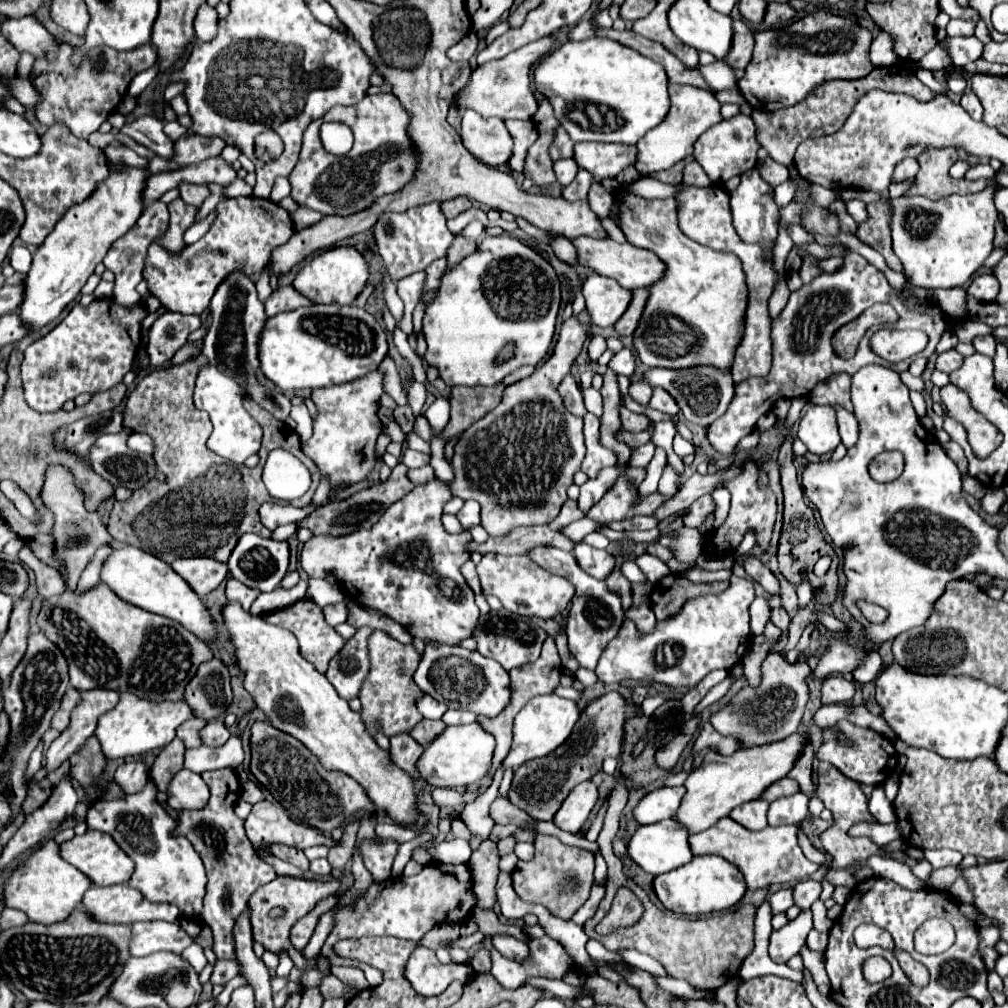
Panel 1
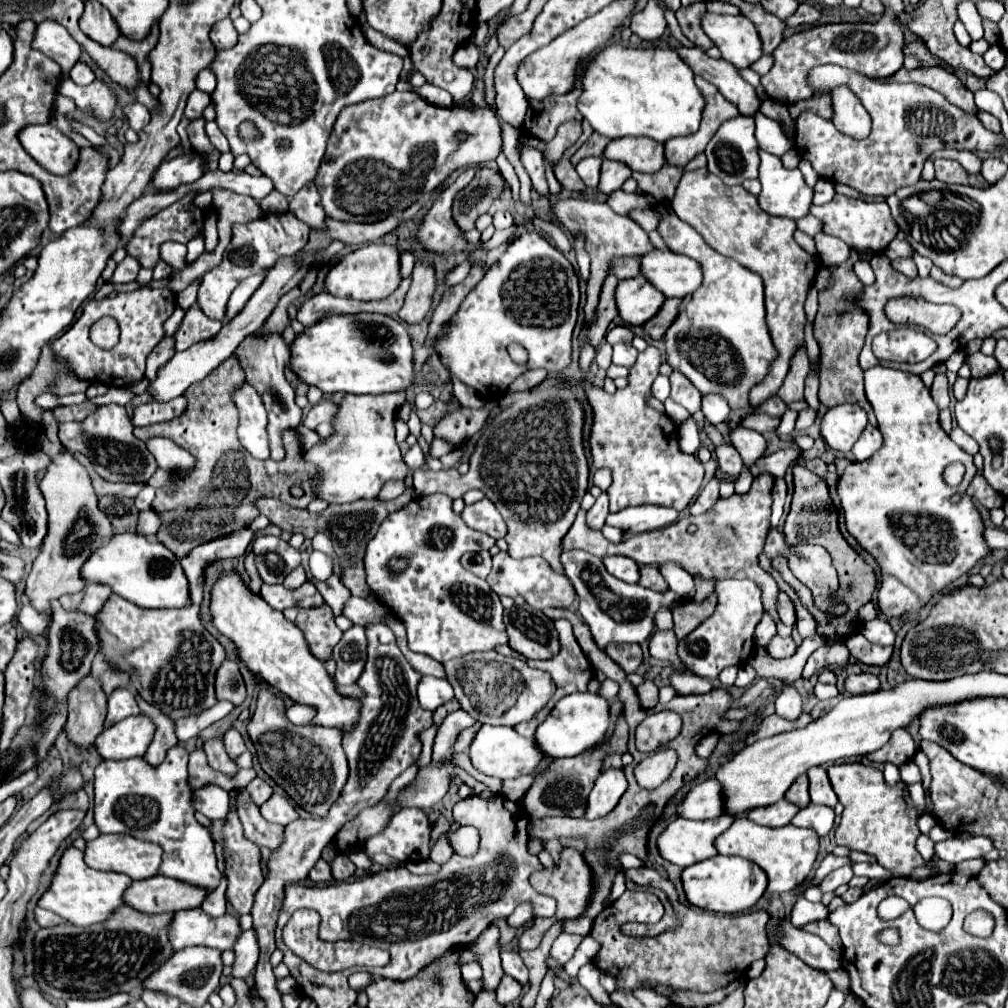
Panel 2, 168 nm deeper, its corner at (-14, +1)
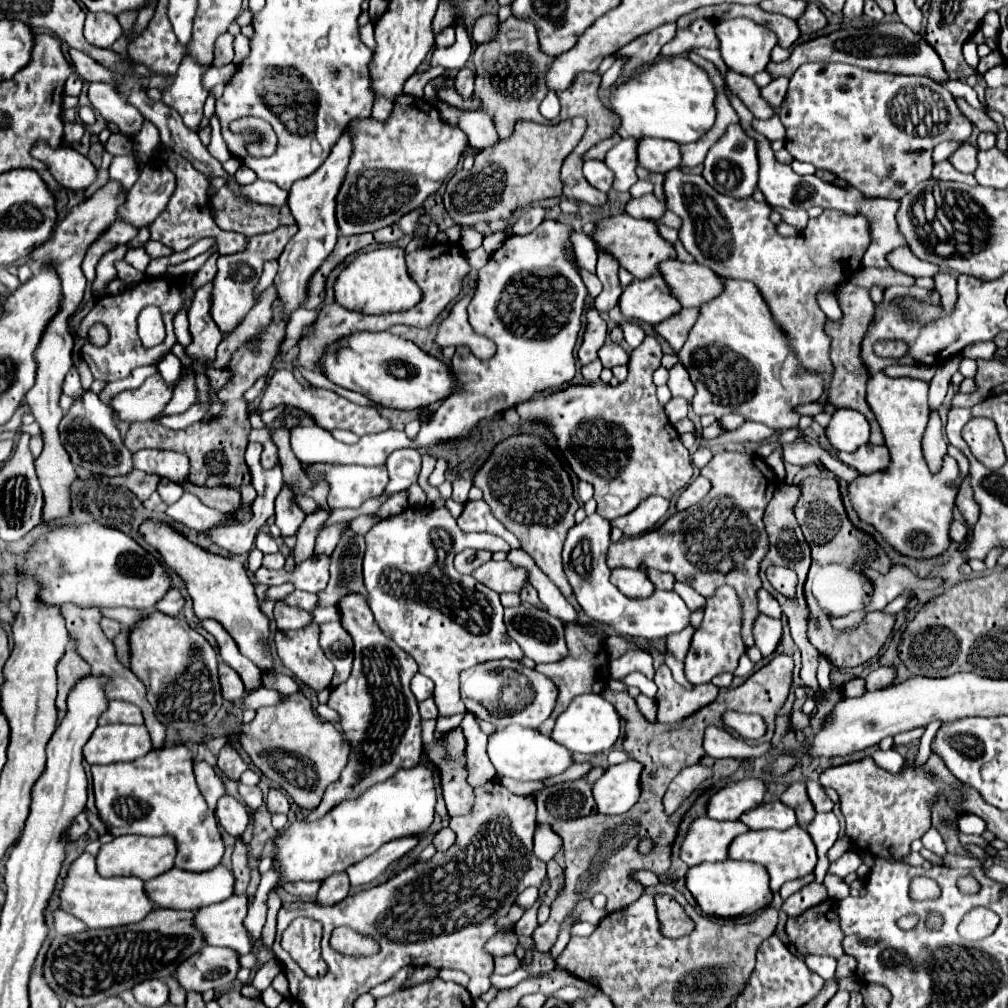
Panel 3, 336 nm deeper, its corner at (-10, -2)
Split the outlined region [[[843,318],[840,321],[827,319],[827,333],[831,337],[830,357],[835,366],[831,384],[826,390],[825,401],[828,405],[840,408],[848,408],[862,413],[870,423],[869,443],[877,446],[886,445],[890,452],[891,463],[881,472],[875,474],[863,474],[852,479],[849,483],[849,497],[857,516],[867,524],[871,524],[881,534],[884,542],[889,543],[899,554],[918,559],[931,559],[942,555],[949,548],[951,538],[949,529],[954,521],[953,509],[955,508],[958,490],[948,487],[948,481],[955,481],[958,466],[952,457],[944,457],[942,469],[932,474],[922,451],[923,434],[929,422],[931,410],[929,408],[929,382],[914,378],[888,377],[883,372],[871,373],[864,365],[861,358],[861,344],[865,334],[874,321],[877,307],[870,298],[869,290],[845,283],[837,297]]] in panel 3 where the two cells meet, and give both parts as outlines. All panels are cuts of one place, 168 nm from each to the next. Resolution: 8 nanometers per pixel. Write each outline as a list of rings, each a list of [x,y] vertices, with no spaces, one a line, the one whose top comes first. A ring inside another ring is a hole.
[[[845,283],[837,297],[840,308],[842,309],[843,318],[840,321],[831,321],[827,319],[827,333],[831,337],[830,357],[832,365],[835,366],[831,384],[826,390],[825,401],[828,405],[840,408],[848,408],[862,413],[868,423],[870,423],[869,443],[877,446],[885,445],[882,429],[876,421],[874,413],[867,402],[867,382],[871,376],[869,368],[864,365],[861,358],[861,344],[865,334],[874,321],[877,307],[870,298],[869,290],[854,286],[851,283]]]
[[[883,372],[871,373],[867,382],[867,402],[882,429],[886,448],[890,452],[891,463],[881,472],[863,474],[852,479],[849,483],[849,497],[857,516],[867,524],[871,524],[881,534],[884,542],[889,543],[899,554],[918,559],[931,559],[942,555],[949,548],[951,538],[949,529],[954,521],[953,509],[955,508],[958,490],[948,487],[948,481],[955,481],[958,466],[952,457],[944,457],[942,469],[932,474],[922,451],[923,434],[929,422],[931,410],[929,408],[929,382],[914,378],[888,377]]]

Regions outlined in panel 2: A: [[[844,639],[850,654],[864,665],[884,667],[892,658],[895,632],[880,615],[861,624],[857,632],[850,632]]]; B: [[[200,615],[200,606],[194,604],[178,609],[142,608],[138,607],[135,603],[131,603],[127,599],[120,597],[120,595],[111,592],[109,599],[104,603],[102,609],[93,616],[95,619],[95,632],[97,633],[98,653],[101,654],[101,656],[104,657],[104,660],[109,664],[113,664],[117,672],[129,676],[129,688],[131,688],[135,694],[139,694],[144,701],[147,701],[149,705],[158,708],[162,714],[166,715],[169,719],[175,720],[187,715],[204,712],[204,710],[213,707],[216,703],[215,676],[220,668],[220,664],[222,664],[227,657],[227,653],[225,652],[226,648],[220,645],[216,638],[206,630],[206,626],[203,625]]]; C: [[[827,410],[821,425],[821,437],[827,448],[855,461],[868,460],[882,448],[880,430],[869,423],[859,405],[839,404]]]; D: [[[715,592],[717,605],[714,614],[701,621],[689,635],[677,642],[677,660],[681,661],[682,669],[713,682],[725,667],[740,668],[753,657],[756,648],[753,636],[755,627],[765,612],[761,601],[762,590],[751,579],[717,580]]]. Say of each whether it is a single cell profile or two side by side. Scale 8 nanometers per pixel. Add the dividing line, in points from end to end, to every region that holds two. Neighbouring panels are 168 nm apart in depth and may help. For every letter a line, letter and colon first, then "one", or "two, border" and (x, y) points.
A: two, border (858, 631), (871, 642), (892, 646)
B: one
C: two, border (868, 421), (852, 445), (849, 456)
D: one

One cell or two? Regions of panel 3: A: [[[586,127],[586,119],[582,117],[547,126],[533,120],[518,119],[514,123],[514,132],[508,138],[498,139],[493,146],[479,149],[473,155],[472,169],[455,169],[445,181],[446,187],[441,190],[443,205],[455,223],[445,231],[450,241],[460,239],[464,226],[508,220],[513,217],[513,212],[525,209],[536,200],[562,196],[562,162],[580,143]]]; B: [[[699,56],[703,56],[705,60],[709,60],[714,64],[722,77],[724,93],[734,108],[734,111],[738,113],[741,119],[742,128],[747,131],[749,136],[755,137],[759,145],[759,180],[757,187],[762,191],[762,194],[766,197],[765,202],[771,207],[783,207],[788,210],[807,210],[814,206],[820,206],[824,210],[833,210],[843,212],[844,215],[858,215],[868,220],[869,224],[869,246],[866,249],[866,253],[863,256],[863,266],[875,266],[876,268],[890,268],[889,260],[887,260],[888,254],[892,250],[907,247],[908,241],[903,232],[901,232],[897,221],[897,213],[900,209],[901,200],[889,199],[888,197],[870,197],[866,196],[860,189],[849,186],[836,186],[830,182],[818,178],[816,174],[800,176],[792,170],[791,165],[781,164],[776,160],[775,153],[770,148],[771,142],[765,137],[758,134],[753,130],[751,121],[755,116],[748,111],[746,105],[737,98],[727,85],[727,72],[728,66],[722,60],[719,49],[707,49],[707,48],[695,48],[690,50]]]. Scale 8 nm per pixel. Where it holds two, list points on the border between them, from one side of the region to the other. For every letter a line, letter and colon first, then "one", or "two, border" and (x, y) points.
A: one
B: one

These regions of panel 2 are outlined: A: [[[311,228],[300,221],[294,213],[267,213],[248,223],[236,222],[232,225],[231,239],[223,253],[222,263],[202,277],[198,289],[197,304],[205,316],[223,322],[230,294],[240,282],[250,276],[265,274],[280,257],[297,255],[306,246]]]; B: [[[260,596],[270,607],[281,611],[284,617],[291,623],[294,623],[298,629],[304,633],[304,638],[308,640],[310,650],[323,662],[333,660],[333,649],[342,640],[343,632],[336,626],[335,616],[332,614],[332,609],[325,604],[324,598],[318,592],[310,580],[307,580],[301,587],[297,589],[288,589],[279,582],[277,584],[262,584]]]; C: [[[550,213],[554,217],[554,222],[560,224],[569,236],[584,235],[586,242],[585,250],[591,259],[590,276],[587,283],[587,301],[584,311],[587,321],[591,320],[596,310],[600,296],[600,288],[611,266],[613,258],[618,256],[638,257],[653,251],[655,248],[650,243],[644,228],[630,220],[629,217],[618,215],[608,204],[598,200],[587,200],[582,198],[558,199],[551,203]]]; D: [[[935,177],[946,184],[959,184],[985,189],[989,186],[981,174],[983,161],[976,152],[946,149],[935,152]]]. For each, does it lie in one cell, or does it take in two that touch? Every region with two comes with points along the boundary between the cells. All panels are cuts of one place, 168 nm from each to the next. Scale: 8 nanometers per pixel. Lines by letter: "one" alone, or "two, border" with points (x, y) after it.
A: one
B: two, border (324, 604), (309, 607), (289, 607), (283, 612)
C: one
D: two, border (937, 158), (954, 159), (968, 173), (980, 174)

